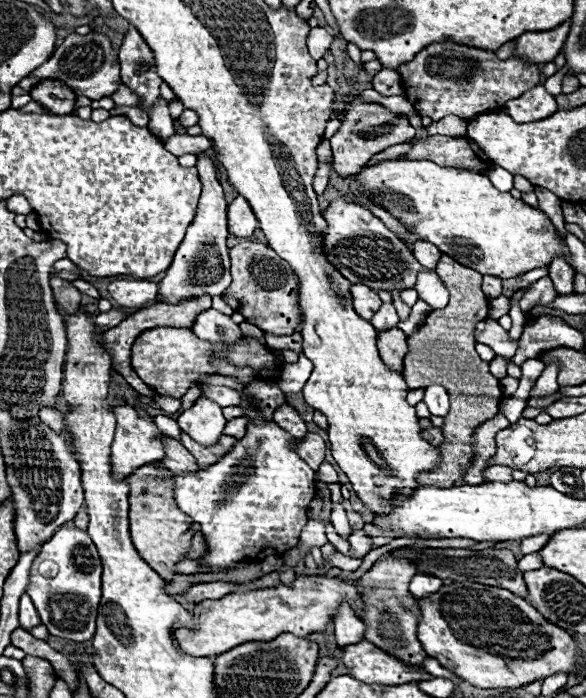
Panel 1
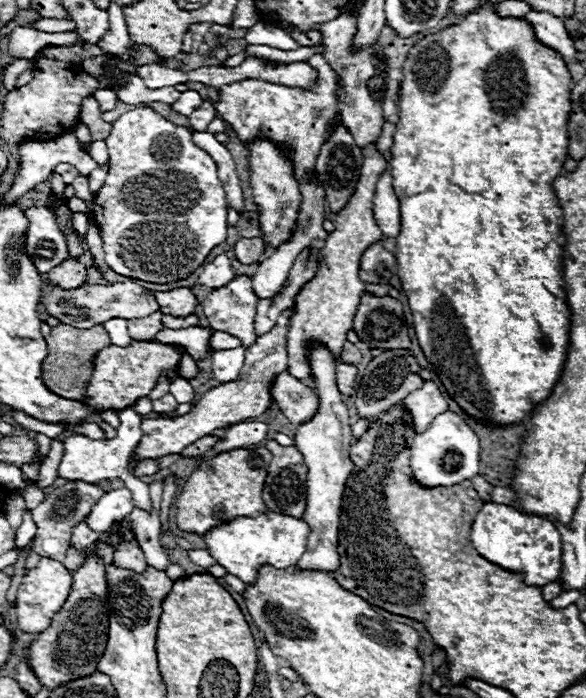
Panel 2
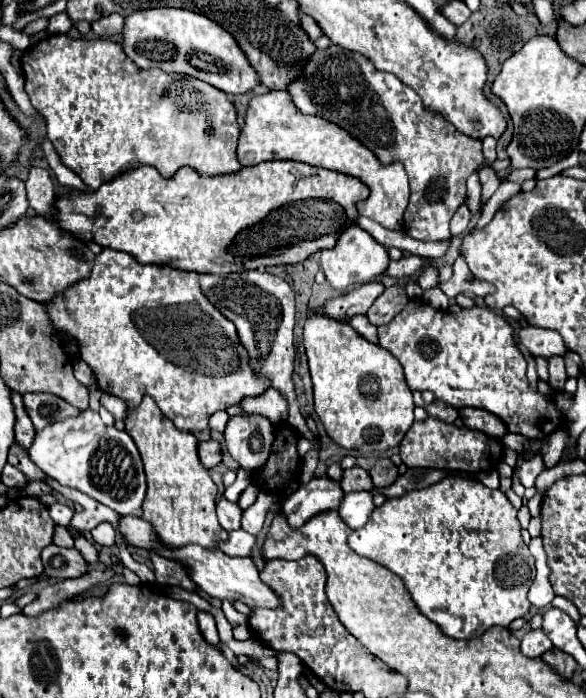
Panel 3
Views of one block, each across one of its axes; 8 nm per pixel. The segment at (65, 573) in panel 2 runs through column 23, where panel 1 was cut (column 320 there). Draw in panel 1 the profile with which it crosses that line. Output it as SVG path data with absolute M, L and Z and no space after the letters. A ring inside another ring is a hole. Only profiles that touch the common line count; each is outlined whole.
M306 576L306 578L296 578L292 588L280 584L276 588L232 592L220 600L202 600L194 606L192 612L194 630L178 628L174 632L174 638L182 652L190 656L214 658L240 644L268 642L284 632L290 632L294 636L322 632L330 624L332 614L336 614L336 606L342 600L348 600L356 616L360 616L362 602L358 600L360 596L356 594L356 582L358 580L344 582L330 576Z

